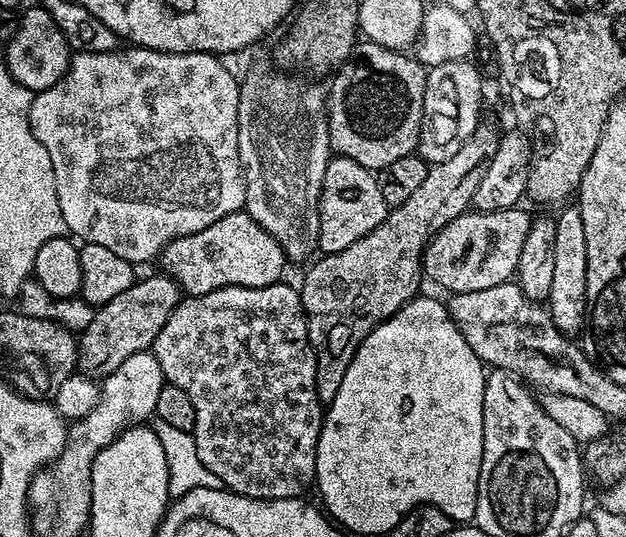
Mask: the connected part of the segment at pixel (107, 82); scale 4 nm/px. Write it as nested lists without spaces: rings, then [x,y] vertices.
[[[117,47],[114,51],[102,51],[101,53],[73,53],[72,62],[68,64],[66,75],[62,75],[62,79],[58,79],[58,83],[54,83],[54,87],[33,96],[28,112],[30,131],[34,135],[34,139],[38,139],[38,143],[42,143],[42,147],[46,147],[46,151],[50,155],[50,163],[54,163],[54,187],[58,195],[58,207],[62,211],[62,219],[66,219],[66,227],[71,236],[81,237],[79,240],[89,245],[107,247],[109,251],[114,251],[114,255],[122,255],[122,259],[131,261],[133,266],[140,267],[143,261],[152,261],[155,257],[157,260],[163,254],[165,247],[174,239],[178,239],[182,235],[194,235],[194,231],[202,231],[206,227],[210,227],[210,223],[218,223],[218,219],[243,210],[244,176],[240,170],[240,156],[238,155],[238,95],[240,94],[240,81],[220,61],[223,60],[215,53],[163,53],[162,51],[139,47]]]

